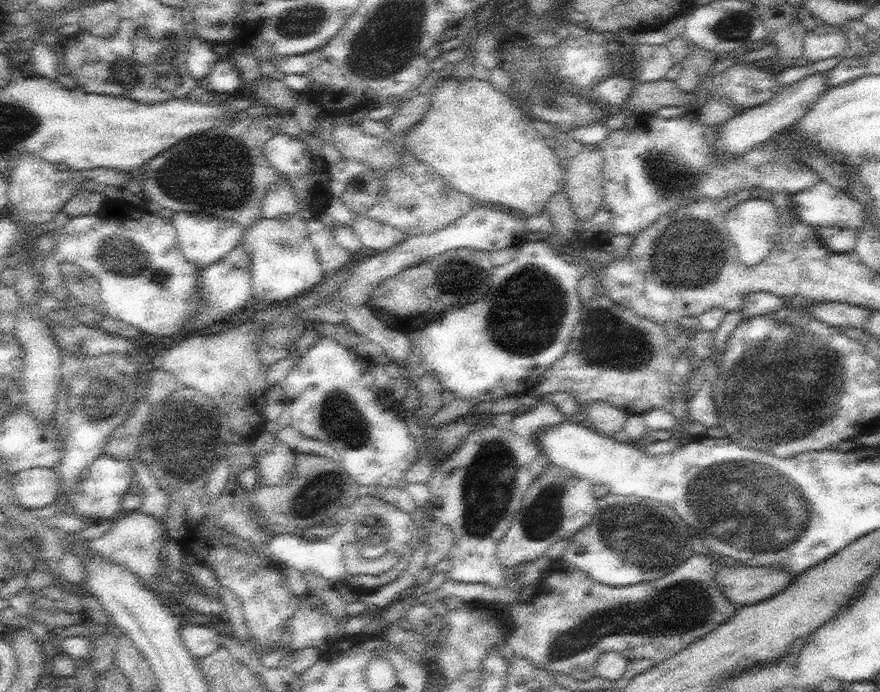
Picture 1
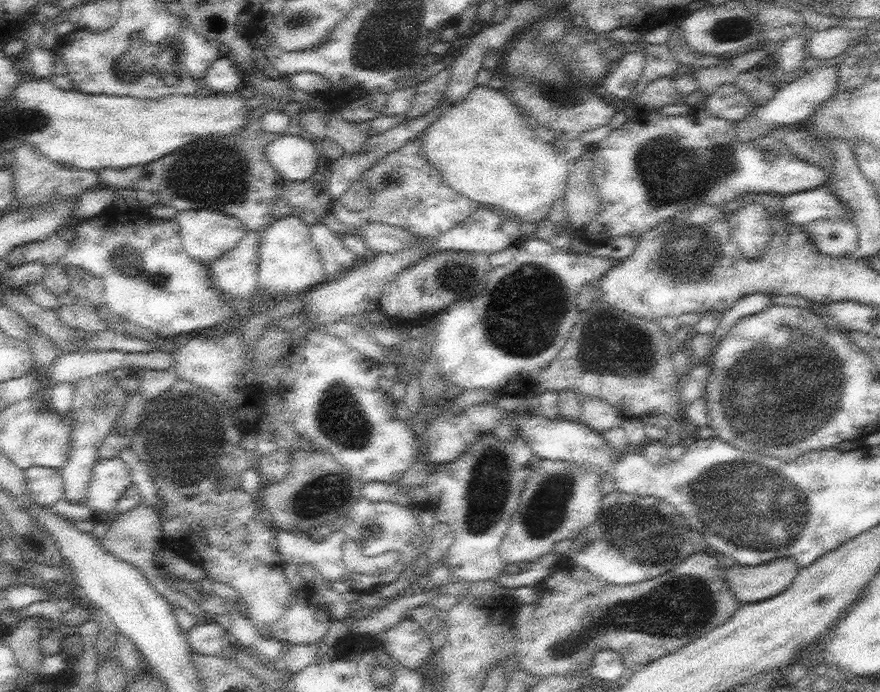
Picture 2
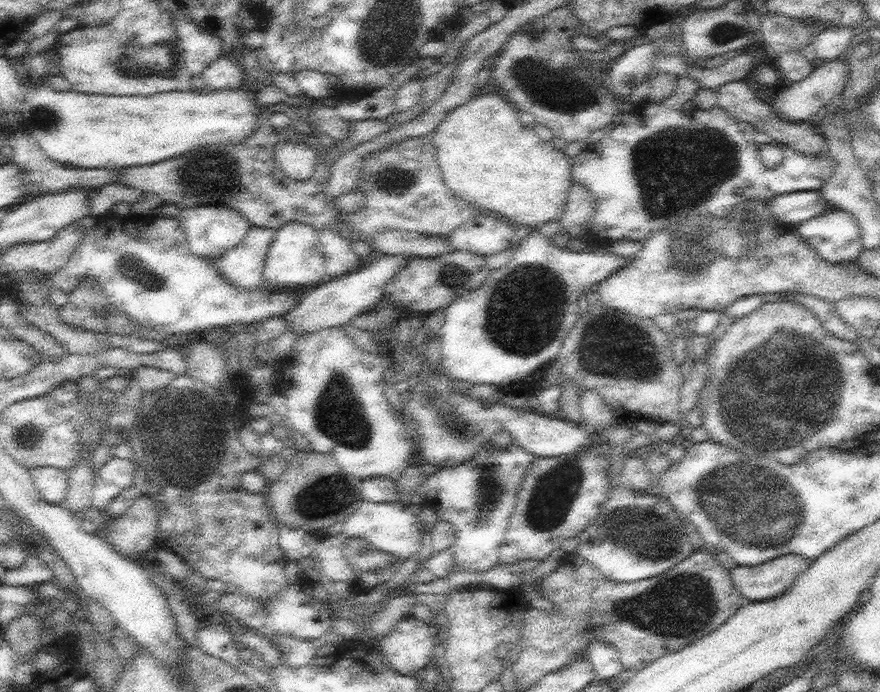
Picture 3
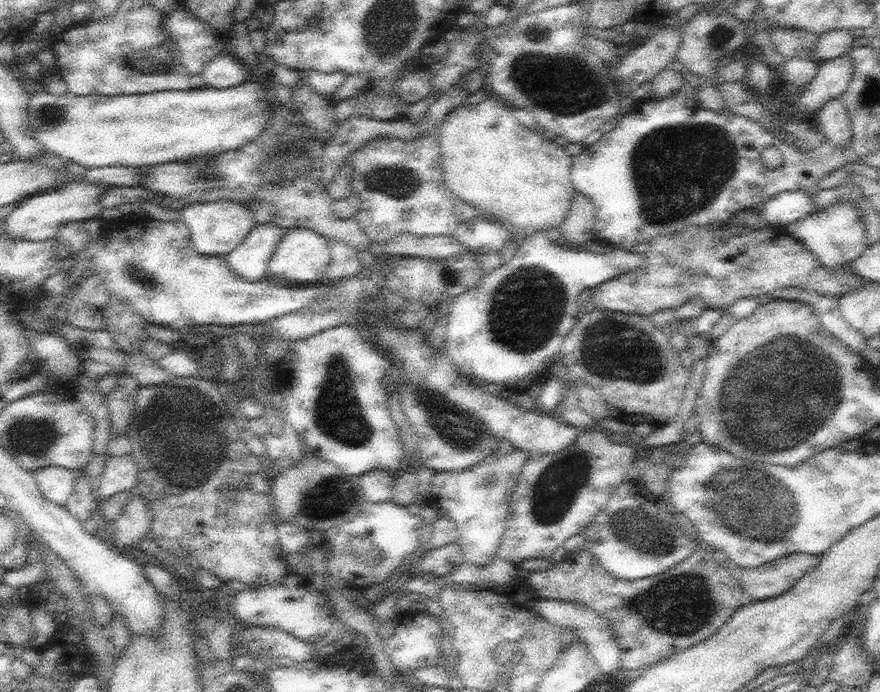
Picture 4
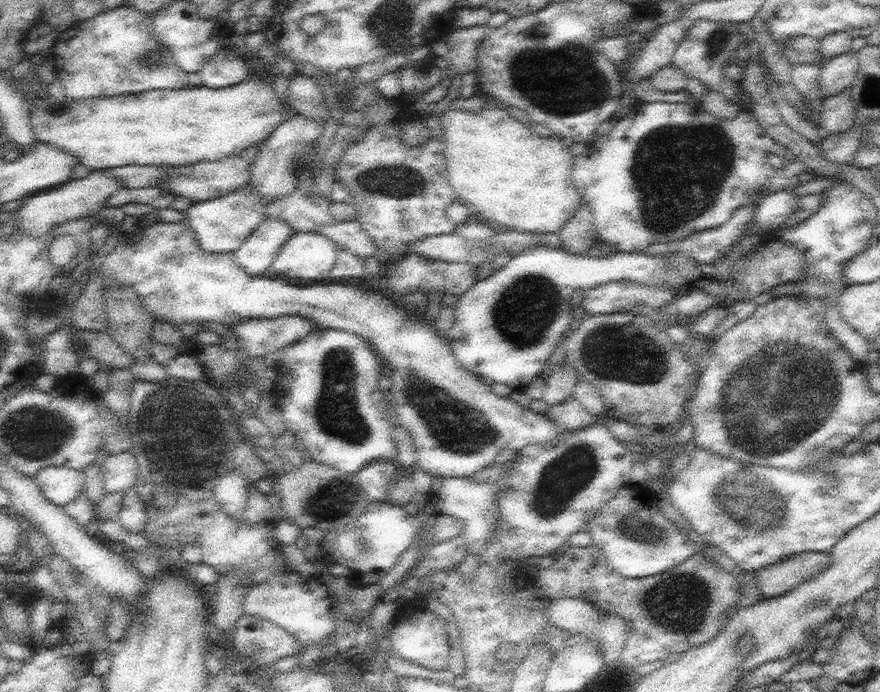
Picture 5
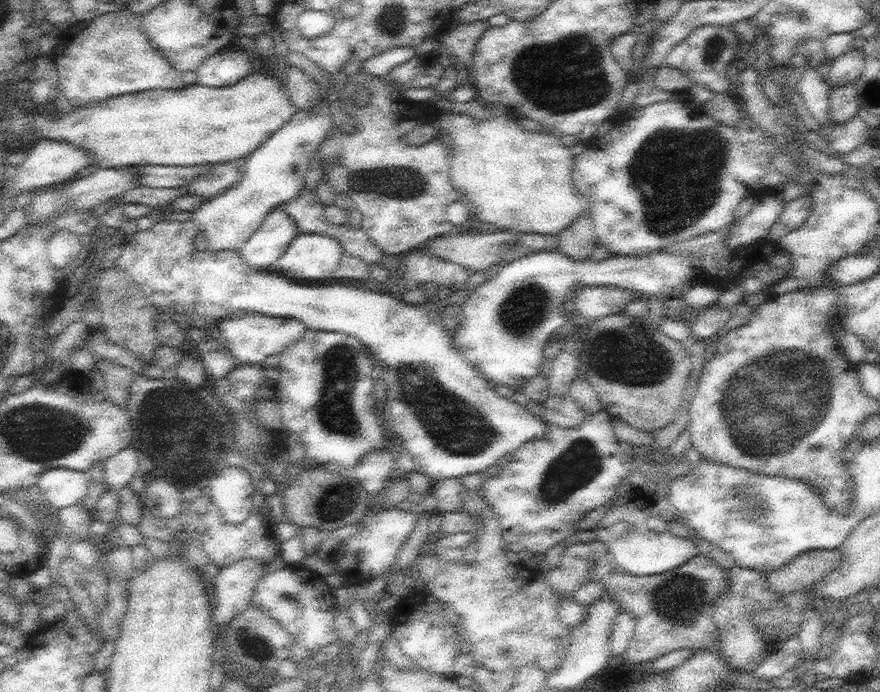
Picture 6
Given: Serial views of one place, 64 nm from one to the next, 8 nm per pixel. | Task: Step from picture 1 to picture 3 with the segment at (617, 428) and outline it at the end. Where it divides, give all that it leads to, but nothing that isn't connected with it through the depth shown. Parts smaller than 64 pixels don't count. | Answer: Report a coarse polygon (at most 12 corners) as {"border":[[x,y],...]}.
{"border":[[594,390],[576,397],[587,426],[600,432],[618,423],[614,410]]}

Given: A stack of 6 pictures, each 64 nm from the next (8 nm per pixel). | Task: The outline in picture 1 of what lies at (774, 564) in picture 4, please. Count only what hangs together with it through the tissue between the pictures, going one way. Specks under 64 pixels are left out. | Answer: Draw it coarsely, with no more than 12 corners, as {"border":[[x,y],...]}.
{"border":[[720,564],[715,581],[739,609],[792,584],[784,566]]}

